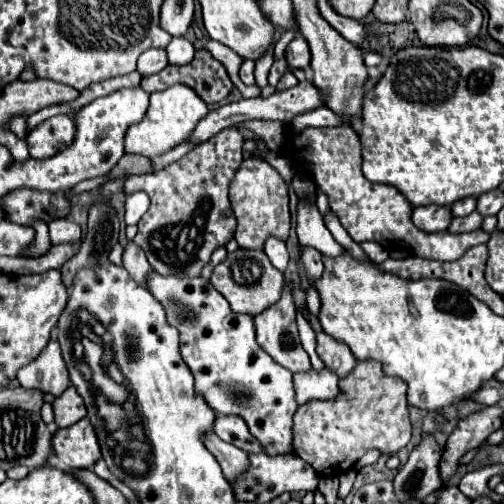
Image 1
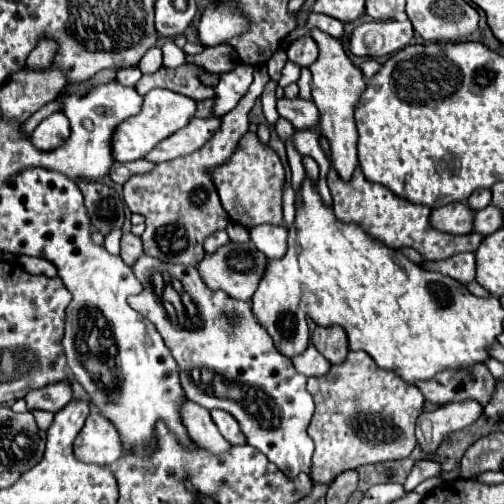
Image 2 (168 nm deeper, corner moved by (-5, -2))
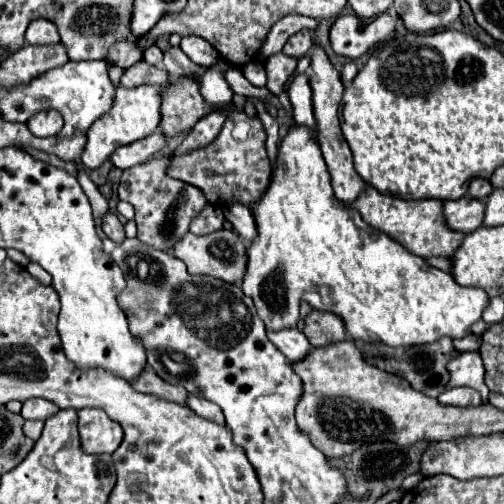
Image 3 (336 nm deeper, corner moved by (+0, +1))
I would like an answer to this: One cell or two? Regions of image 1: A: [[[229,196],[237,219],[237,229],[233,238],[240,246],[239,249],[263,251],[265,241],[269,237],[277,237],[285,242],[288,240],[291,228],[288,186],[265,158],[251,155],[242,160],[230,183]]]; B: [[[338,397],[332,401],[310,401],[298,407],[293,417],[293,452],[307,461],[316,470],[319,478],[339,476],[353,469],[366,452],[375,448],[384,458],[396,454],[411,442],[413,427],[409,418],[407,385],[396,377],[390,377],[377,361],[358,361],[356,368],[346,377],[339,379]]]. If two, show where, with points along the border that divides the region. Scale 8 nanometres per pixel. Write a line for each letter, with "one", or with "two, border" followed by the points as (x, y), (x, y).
A: one
B: one

